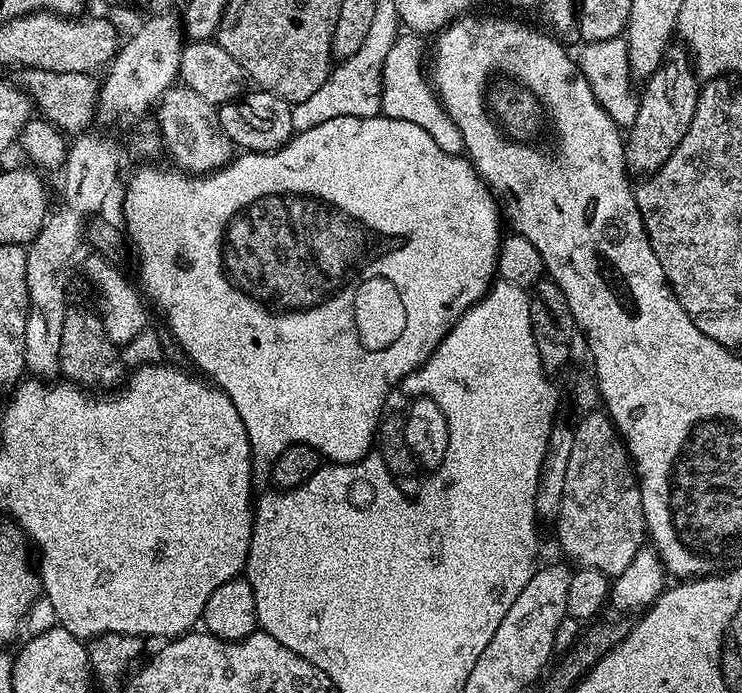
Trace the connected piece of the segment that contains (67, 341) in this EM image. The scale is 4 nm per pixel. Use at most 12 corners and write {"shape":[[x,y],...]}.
{"shape":[[69,307],[60,376],[85,390],[115,389],[121,349],[101,317]]}

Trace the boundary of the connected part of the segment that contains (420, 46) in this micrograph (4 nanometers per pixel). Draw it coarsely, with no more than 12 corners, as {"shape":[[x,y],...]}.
{"shape":[[397,36],[382,78],[382,112],[430,138],[452,119],[426,75],[423,39]]}

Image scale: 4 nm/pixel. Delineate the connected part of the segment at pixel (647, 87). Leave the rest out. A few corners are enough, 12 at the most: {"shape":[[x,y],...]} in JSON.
{"shape":[[669,46],[643,84],[624,163],[656,172],[690,130],[702,87]]}

